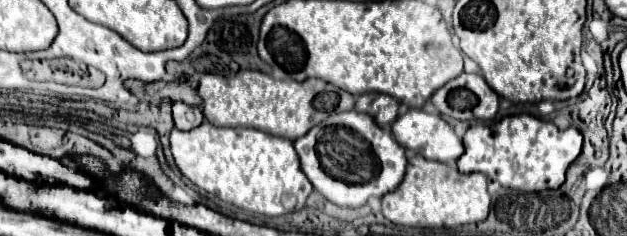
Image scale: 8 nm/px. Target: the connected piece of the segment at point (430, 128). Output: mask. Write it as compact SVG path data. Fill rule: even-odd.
M408 109L392 125L392 135L414 153L424 153L432 161L458 159L464 153L454 129L440 117L422 109Z

